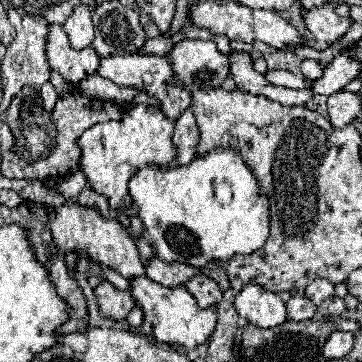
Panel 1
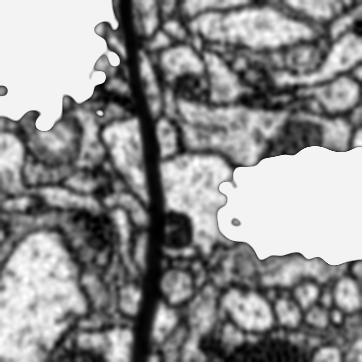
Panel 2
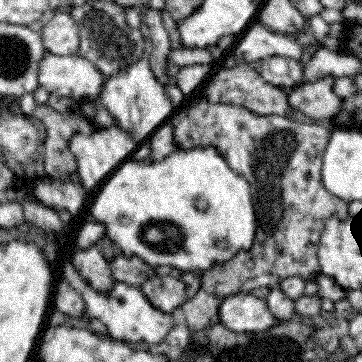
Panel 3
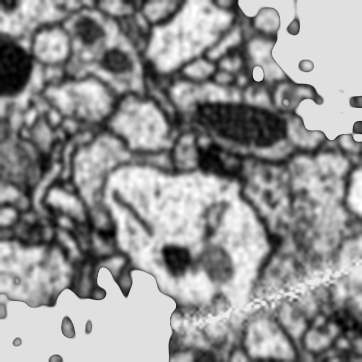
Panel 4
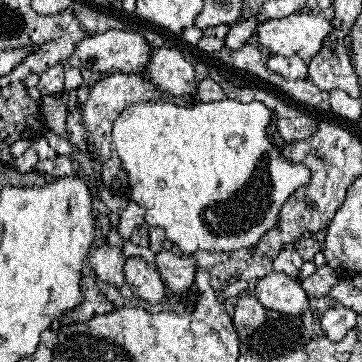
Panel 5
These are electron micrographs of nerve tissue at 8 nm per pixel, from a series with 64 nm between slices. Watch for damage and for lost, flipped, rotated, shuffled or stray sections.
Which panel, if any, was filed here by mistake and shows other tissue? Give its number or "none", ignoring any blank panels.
none

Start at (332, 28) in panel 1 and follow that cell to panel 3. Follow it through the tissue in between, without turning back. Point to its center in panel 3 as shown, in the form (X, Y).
(275, 11)

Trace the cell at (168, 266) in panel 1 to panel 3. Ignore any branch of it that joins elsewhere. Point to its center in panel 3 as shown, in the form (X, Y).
(132, 271)

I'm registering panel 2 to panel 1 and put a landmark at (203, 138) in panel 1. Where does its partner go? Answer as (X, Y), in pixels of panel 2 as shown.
(179, 142)

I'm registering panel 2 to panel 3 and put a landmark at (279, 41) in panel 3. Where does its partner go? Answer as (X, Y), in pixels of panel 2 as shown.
(306, 25)

